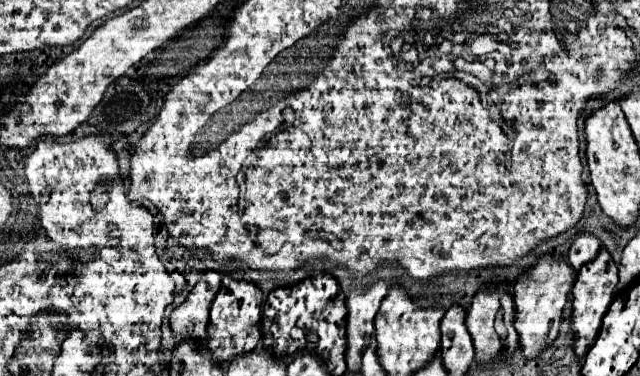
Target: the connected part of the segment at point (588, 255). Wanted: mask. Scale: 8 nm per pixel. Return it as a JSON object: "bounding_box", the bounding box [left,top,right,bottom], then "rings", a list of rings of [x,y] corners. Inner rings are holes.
{"bounding_box":[569,233,601,271],"rings":[[[583,233],[583,235],[575,237],[575,241],[573,241],[571,249],[569,249],[569,263],[571,263],[571,267],[575,271],[579,271],[583,263],[587,265],[587,263],[591,263],[597,257],[599,249],[601,249],[601,243],[599,243],[599,239],[595,235]]]}

